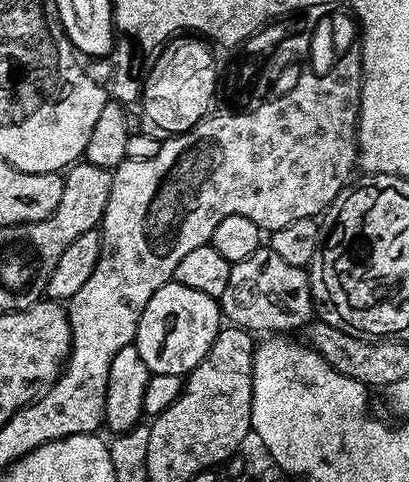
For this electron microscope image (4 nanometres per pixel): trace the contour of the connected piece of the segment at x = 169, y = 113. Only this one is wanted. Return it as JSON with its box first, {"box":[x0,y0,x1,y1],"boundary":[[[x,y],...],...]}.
{"box":[142,36,218,136],"boundary":[[[180,36],[169,41],[155,55],[156,63],[153,66],[151,63],[142,82],[142,103],[145,116],[157,126],[157,131],[165,130],[163,133],[168,136],[185,134],[213,109],[212,97],[216,94],[216,86],[218,90],[218,62],[212,59],[211,48],[199,37]]]}

